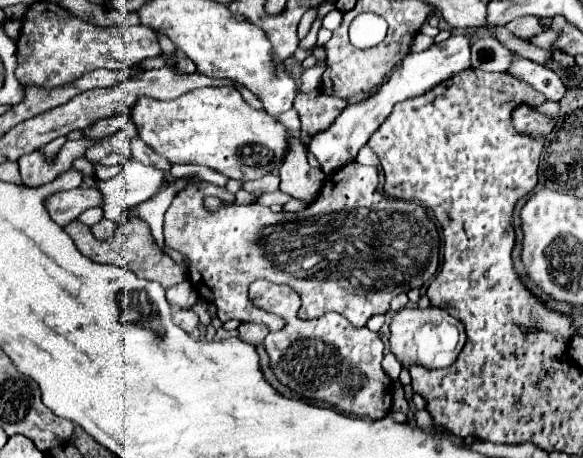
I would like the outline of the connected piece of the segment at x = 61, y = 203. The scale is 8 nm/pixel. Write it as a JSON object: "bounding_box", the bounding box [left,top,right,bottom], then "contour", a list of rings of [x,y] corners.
{"bounding_box":[44,186,102,226],"contour":[[[80,186],[74,190],[56,192],[52,196],[46,196],[44,206],[56,224],[66,226],[72,220],[76,220],[80,216],[80,212],[84,212],[86,208],[100,206],[100,200],[102,200],[102,194],[98,190]]]}

